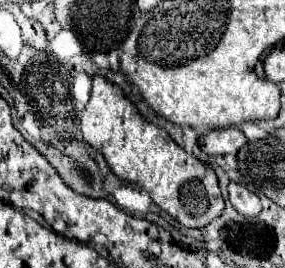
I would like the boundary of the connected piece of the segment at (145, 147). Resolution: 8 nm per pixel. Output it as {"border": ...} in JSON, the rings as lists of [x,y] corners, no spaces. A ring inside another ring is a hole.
{"border":[[[103,76],[93,78],[91,100],[87,102],[85,110],[81,112],[81,132],[83,132],[83,140],[103,154],[103,158],[107,160],[109,168],[113,170],[113,174],[117,178],[139,184],[161,210],[165,210],[171,218],[175,218],[185,228],[203,228],[211,220],[221,216],[225,202],[223,202],[215,172],[207,164],[199,162],[195,156],[187,154],[181,146],[177,146],[163,128],[145,122],[141,118],[141,114],[137,114],[135,104],[123,96],[121,88],[111,84]]]}

